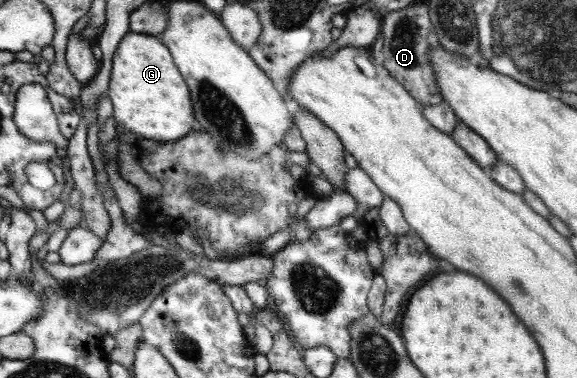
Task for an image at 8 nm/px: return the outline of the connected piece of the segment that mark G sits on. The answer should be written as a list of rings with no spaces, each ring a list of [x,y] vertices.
[[[128,31],[119,40],[114,55],[115,57],[111,57],[106,95],[111,101],[113,120],[118,131],[126,129],[138,139],[165,143],[181,139],[195,128],[188,87],[179,75],[179,70],[175,69],[175,65],[171,63],[169,50],[158,37]]]

